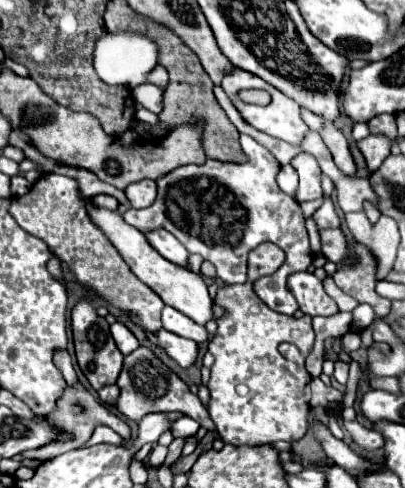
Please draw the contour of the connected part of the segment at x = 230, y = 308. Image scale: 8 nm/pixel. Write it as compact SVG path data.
M247 282L245 286L223 286L217 290L215 296L217 304L225 308L225 314L217 320L217 334L209 342L209 352L215 356L215 364L211 366L211 378L209 378L209 402L207 412L211 420L215 422L223 442L233 446L263 446L273 444L277 440L295 442L305 436L309 428L309 408L311 408L311 390L309 390L309 372L305 370L305 362L287 362L281 352L277 350L279 344L289 342L295 344L305 360L305 356L311 352L315 334L311 328L311 318L301 316L281 316L265 302L259 300L259 296L253 292L253 286Z

